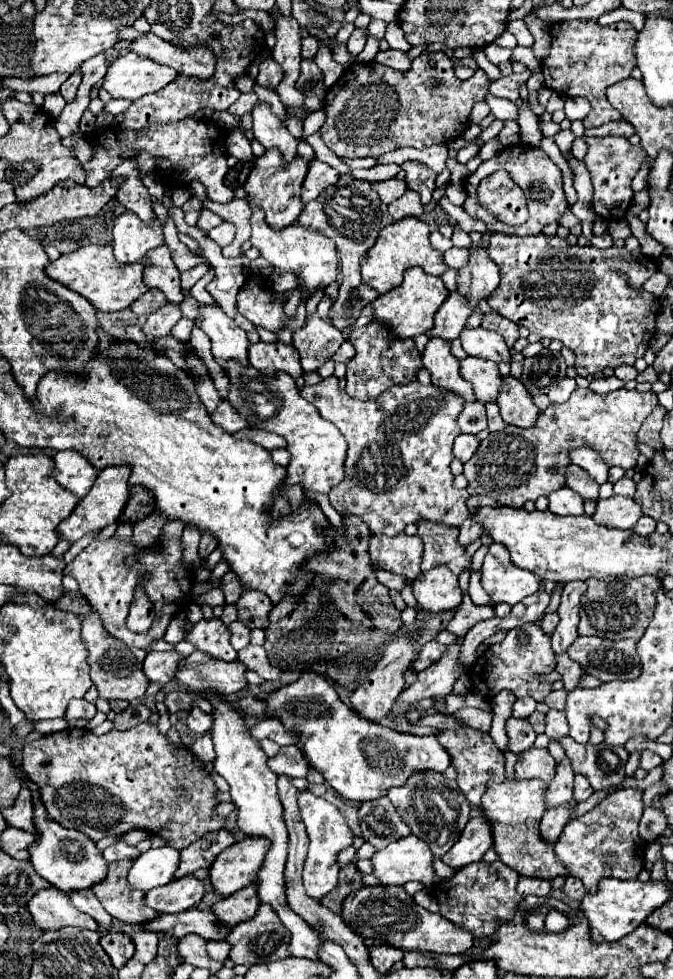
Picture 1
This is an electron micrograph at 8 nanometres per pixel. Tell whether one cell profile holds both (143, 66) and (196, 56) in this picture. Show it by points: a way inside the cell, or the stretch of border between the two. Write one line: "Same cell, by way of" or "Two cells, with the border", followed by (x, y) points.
Two cells, with the border (130, 49), (135, 53), (150, 57), (161, 65), (168, 65), (178, 69), (181, 75)

